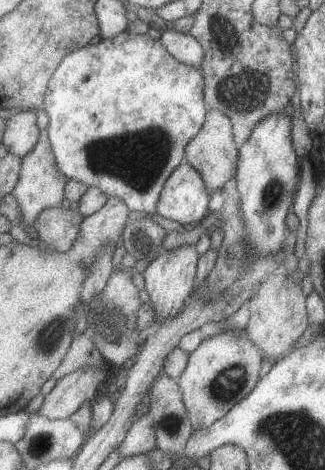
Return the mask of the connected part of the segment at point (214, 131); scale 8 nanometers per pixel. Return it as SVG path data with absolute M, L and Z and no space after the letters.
M209 108L200 132L186 145L185 160L202 176L206 190L212 195L236 176L238 159L239 152L230 118L227 114L222 114L220 110Z

